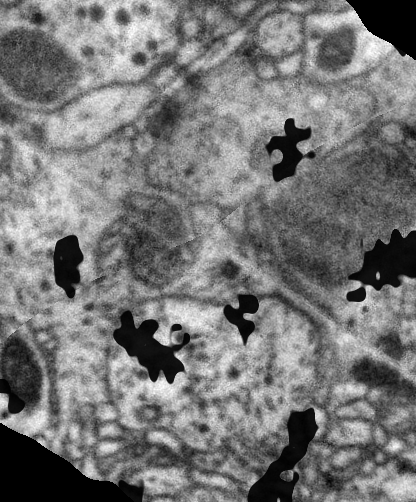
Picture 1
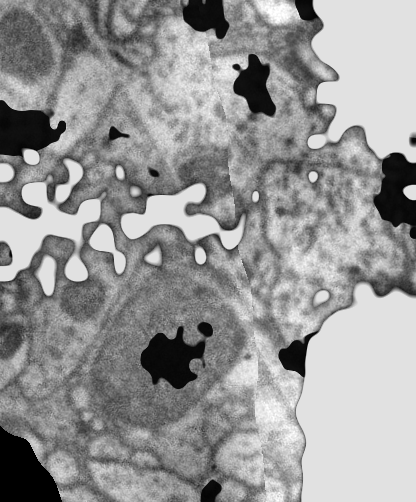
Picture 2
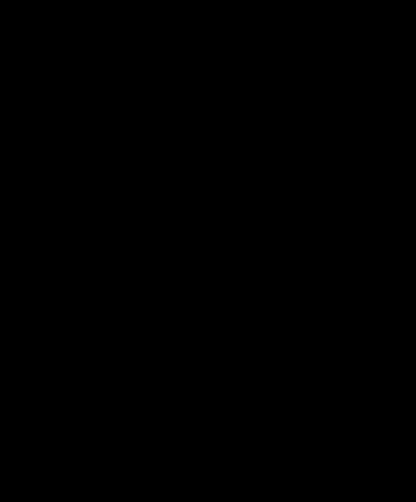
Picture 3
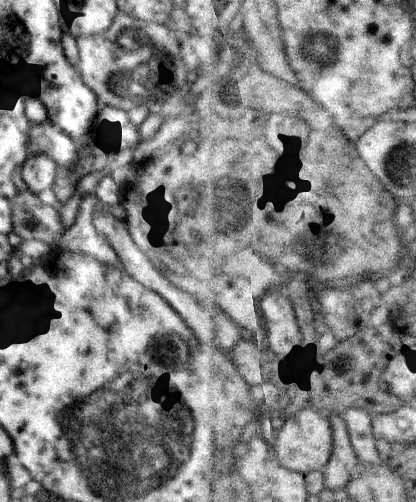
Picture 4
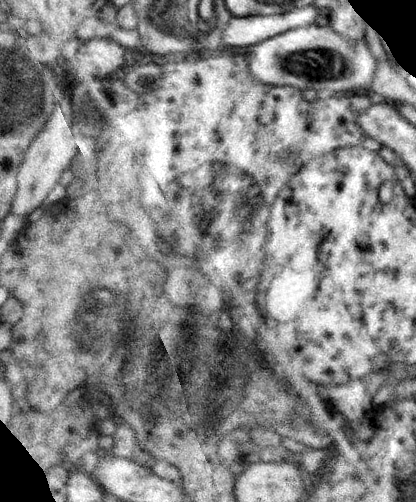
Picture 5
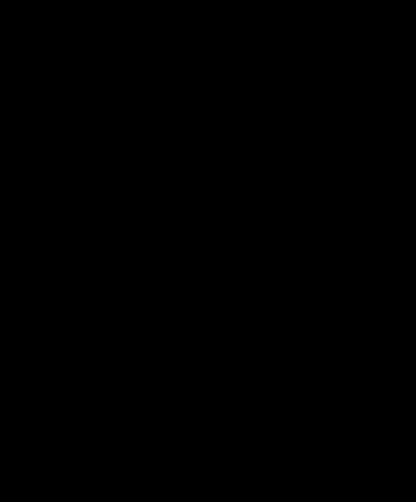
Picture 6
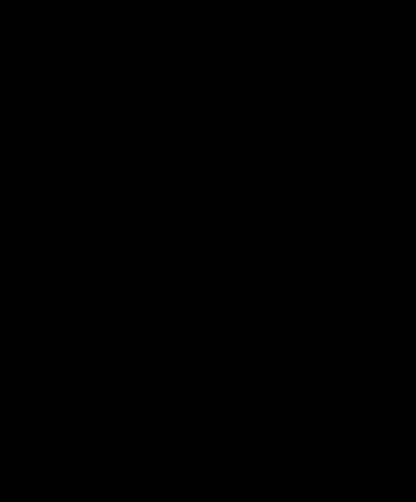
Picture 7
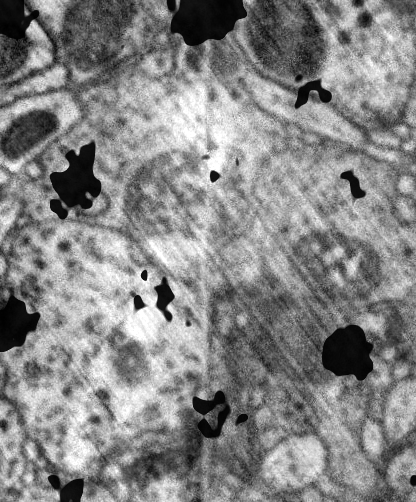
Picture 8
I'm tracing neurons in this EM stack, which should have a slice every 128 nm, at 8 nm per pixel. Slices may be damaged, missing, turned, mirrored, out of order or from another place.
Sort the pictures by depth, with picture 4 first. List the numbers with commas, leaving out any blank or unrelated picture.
4, 8, 5, 1, 2

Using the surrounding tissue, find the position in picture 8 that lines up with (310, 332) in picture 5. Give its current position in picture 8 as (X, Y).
(168, 359)

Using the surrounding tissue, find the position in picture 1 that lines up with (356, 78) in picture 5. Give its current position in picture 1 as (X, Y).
(33, 387)

